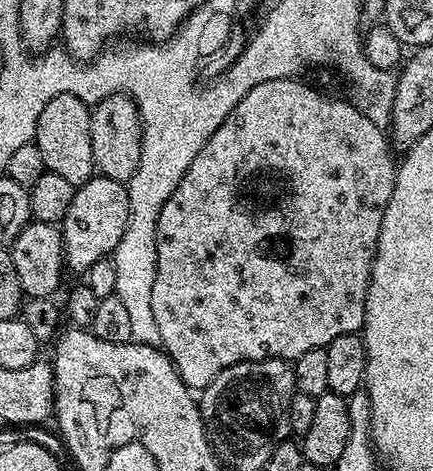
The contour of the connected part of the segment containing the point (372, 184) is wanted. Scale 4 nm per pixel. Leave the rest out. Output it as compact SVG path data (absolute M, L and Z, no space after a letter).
M301 78L263 82L260 86L252 88L241 99L239 106L235 106L235 110L231 110L231 114L227 114L223 126L219 126L219 130L215 130L215 134L211 134L211 138L205 143L203 150L199 150L195 162L191 162L191 166L187 166L187 174L183 174L175 194L171 194L171 198L167 198L157 223L157 273L155 274L155 286L151 286L151 311L155 314L155 322L159 325L160 347L165 355L172 360L173 365L177 368L177 373L181 376L181 380L189 389L203 390L223 370L241 364L244 360L284 360L292 362L299 358L299 354L307 354L307 350L325 349L328 344L335 342L335 338L352 332L360 333L364 329L365 303L367 302L367 290L369 289L369 279L373 269L373 253L377 251L379 234L383 226L383 214L387 210L387 202L391 202L391 194L397 177L398 165L395 160L393 164L393 156L389 153L389 148L391 149L390 137L379 126L375 126L375 122L371 122L371 118L364 116L352 102L348 99L328 100L323 93L316 92L315 89L304 84Z

